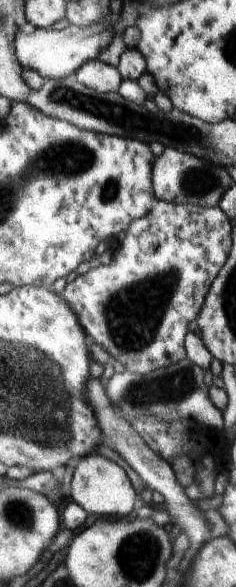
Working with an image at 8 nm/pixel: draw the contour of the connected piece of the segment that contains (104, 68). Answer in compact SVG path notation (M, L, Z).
M104 61L85 62L74 73L76 80L102 94L116 94L123 78L116 67Z

